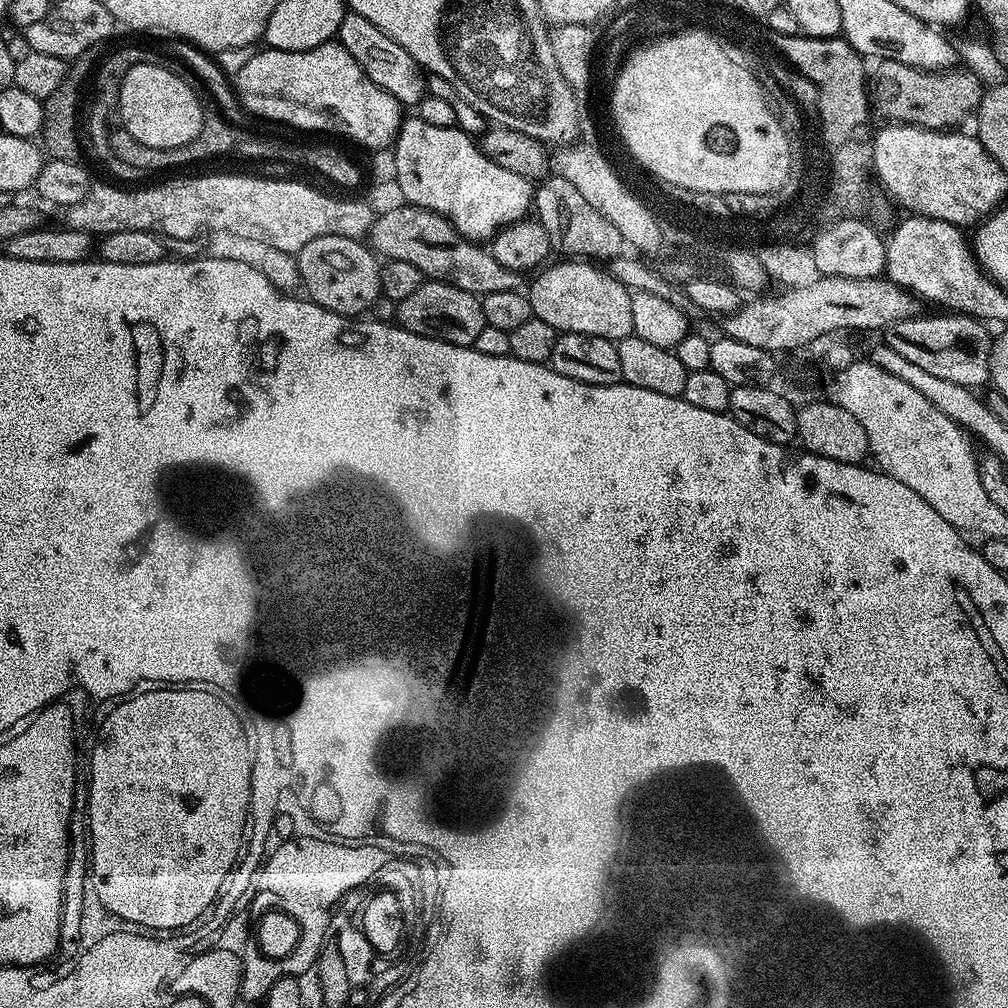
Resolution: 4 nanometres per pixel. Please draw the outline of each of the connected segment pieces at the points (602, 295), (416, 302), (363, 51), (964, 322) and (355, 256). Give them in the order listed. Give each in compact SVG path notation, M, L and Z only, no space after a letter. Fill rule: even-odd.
M560 262L553 268L545 267L535 273L536 281L526 288L532 315L537 320L554 326L557 334L577 332L594 334L610 341L621 340L633 335L630 302L632 292L612 276L611 271L602 269L592 262Z
M428 280L422 286L418 286L418 290L410 294L410 298L397 303L396 320L399 327L408 332L466 348L475 345L479 332L484 329L484 315L480 301L481 297L460 290L457 286Z
M351 10L345 11L338 33L338 42L352 55L354 62L358 62L358 66L362 66L362 70L370 78L370 82L374 82L379 88L386 90L386 94L393 96L402 106L408 106L408 104L416 106L425 97L426 76L420 65L416 63L410 53L402 50L402 46L398 46L398 42L394 42L394 38L382 34L382 30L378 30L378 26L374 26L374 22L362 18L362 14Z
M917 314L910 320L897 320L888 325L883 333L883 343L898 350L906 362L922 366L922 370L942 378L946 382L958 382L973 390L990 380L990 336L981 321L963 314ZM885 335L885 336L884 336Z
M324 236L306 243L296 261L307 299L339 316L363 317L380 297L380 264L372 256L376 257L367 243L350 237Z

